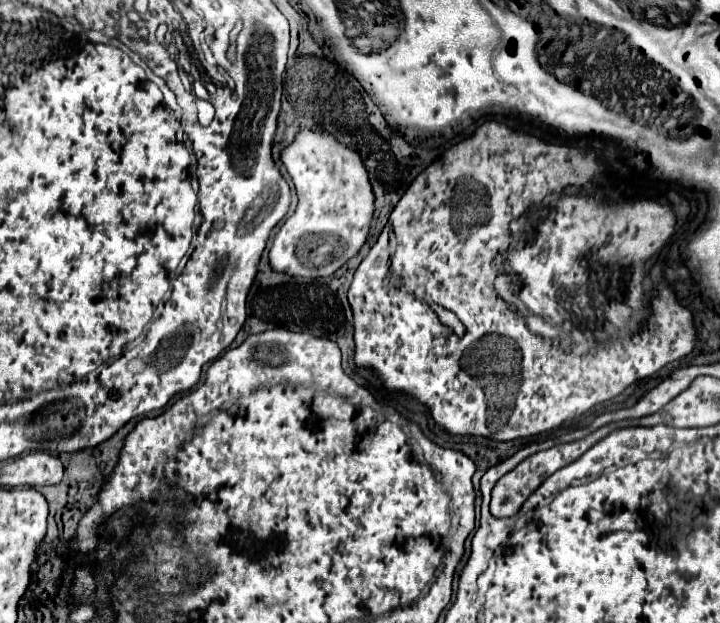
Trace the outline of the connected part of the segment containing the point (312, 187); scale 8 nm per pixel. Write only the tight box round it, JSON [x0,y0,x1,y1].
[269,128,375,278]

